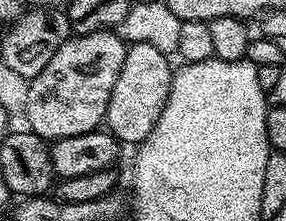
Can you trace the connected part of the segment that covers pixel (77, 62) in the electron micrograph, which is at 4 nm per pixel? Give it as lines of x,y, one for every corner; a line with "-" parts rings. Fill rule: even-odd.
112,28
67,38
62,48
50,56
50,64
27,83
28,99
24,102
28,113
27,129
45,140
82,136
101,129
108,116
110,92
114,92
127,51
124,39

